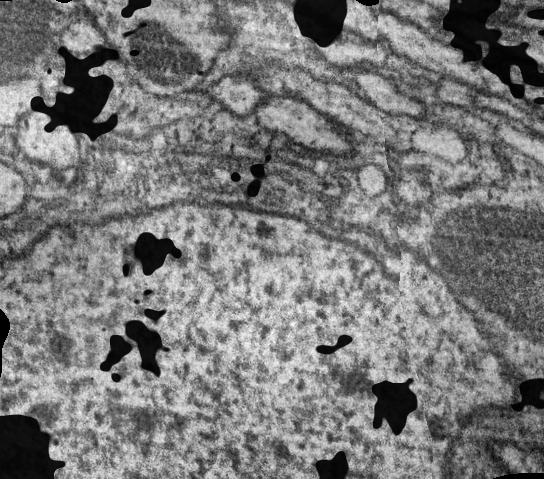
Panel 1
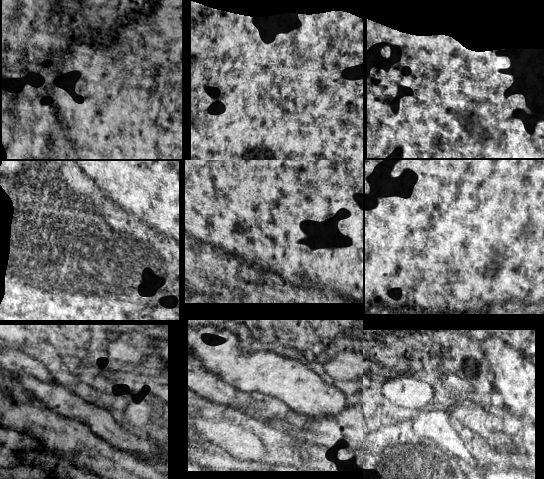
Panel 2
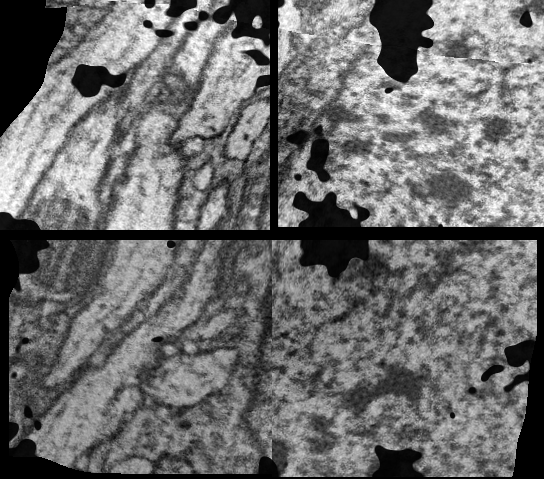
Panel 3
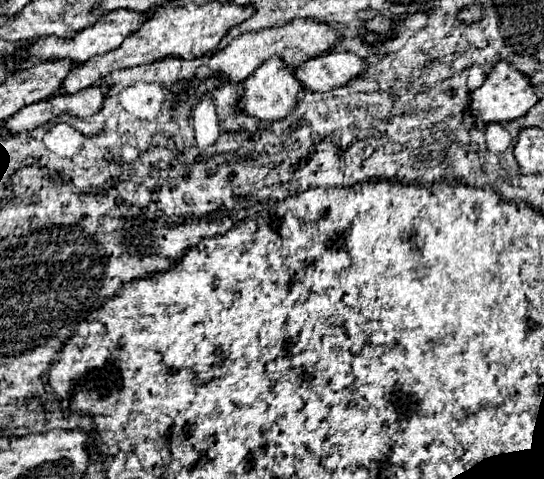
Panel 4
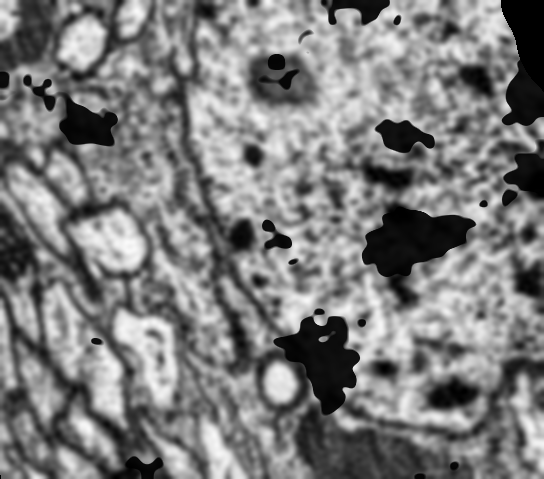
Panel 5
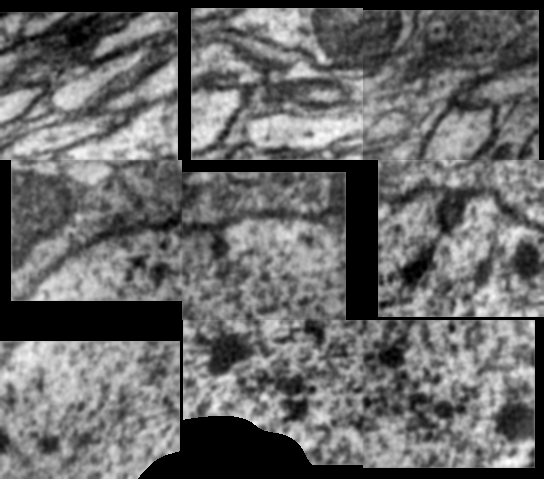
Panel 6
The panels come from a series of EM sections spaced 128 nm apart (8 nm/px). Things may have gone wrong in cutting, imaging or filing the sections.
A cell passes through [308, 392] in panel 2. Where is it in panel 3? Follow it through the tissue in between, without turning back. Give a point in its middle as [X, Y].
[242, 66]

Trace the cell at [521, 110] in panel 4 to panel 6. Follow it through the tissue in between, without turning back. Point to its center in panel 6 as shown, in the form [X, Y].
[464, 131]

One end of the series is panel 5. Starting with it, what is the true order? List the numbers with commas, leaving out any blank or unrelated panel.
5, 4, 1, 2, 6, 3

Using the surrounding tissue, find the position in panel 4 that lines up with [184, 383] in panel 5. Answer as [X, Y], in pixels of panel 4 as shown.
[161, 121]

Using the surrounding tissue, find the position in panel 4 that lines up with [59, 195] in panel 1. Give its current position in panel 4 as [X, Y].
[488, 163]

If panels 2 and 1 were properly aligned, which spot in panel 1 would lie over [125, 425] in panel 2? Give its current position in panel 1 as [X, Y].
[456, 77]

